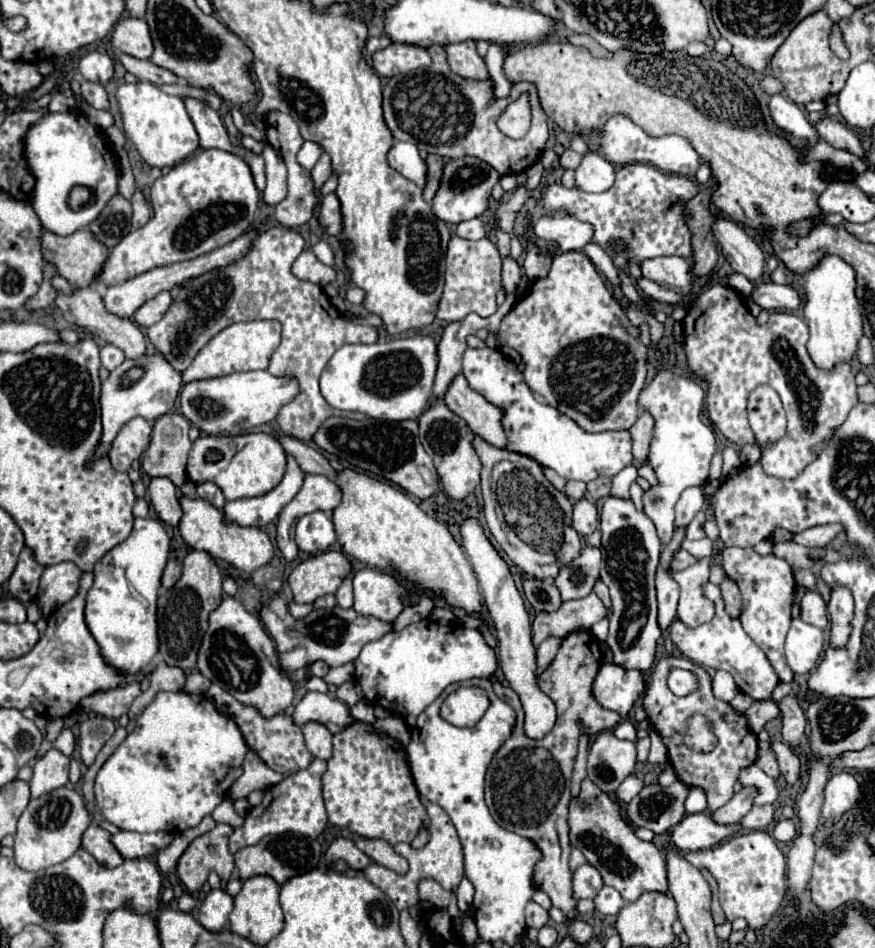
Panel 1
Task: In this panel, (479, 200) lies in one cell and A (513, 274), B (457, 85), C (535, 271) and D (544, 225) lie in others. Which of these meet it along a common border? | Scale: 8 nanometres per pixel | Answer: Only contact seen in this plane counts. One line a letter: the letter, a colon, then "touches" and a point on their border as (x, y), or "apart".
A: apart
B: touches (478, 158)
C: apart
D: apart

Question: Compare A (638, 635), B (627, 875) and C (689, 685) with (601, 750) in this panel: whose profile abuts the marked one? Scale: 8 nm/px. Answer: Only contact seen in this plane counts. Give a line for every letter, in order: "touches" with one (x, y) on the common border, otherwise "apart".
A: apart
B: touches (599, 786)
C: apart

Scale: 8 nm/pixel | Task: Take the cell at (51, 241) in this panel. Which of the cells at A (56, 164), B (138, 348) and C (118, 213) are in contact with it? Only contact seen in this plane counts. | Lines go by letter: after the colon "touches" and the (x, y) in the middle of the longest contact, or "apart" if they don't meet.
A: touches (64, 235)
B: touches (83, 286)
C: touches (98, 239)

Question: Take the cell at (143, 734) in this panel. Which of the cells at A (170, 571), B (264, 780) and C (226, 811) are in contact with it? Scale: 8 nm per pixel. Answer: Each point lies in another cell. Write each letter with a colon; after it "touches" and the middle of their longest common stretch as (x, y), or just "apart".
A: apart
B: touches (239, 776)
C: touches (218, 804)

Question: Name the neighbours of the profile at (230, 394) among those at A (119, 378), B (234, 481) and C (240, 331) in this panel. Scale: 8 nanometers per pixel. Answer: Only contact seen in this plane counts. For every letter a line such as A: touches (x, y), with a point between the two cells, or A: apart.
A: touches (179, 394)
B: touches (226, 434)
C: touches (224, 375)

